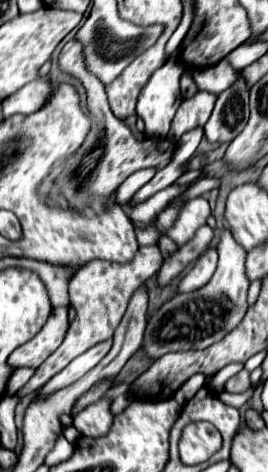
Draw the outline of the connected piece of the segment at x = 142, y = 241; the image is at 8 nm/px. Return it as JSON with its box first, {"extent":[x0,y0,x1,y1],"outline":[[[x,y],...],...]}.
{"extent":[136,224,160,246],"outline":[[[150,224],[146,230],[136,230],[136,234],[138,234],[138,244],[140,244],[140,246],[156,244],[158,238],[160,238],[158,230],[154,230],[154,224]]]}

